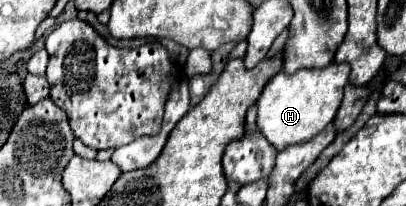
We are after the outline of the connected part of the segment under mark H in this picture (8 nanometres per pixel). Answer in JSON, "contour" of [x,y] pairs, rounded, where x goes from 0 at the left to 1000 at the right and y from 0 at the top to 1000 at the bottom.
{"contour":[[[813,306],[798,335],[739,335],[729,364],[704,364],[690,345],[660,393],[635,481],[635,626],[685,733],[768,675],[823,578],[842,490],[842,432],[857,403],[857,364],[862,325],[852,306]]]}

